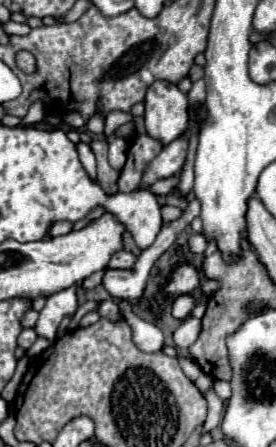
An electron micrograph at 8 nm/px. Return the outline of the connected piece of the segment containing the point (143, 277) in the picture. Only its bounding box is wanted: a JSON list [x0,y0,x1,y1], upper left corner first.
[104,198,200,304]

